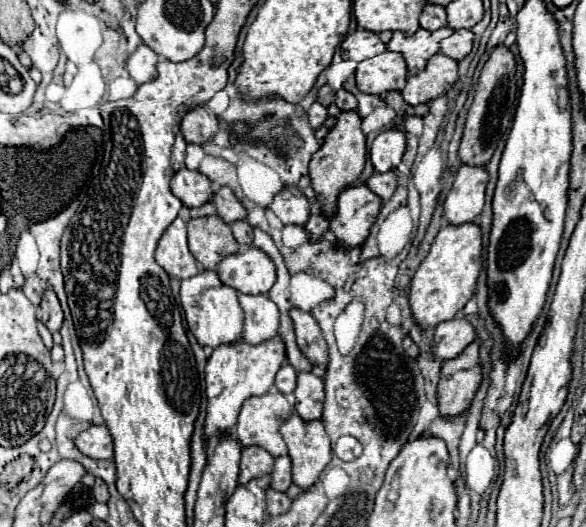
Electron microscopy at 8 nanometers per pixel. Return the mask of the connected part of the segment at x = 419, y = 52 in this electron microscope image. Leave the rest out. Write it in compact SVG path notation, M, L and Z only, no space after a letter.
M444 26L444 28L438 28L438 30L424 30L424 28L418 28L416 34L412 36L406 36L402 32L394 32L390 44L388 44L388 50L394 50L394 52L400 52L404 58L406 58L406 64L408 64L408 72L410 74L418 74L426 62L440 52L440 42L444 38L448 38L454 30Z

